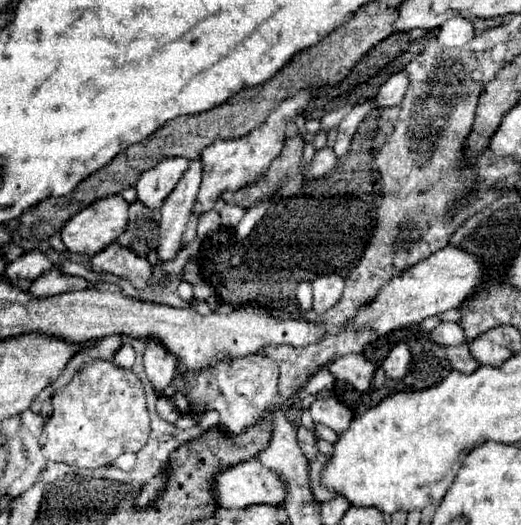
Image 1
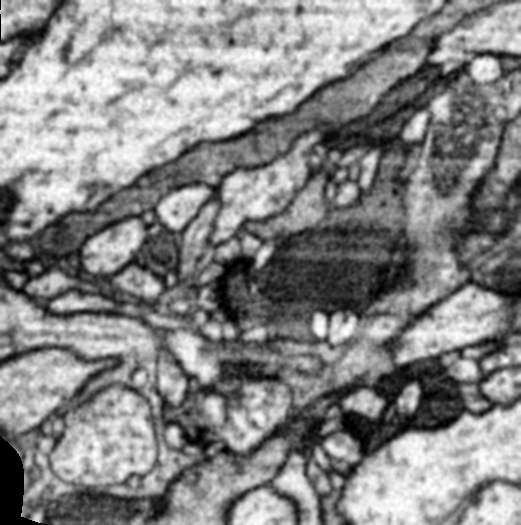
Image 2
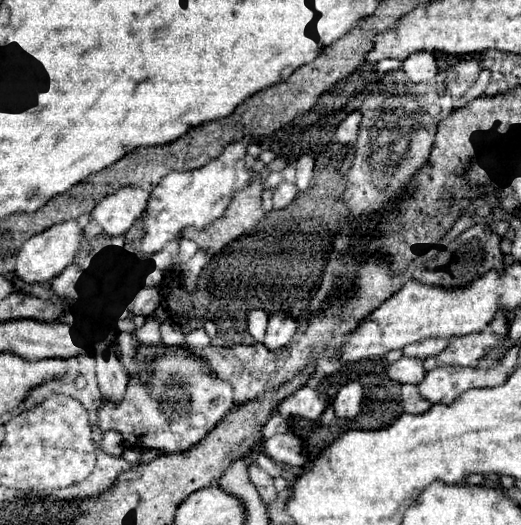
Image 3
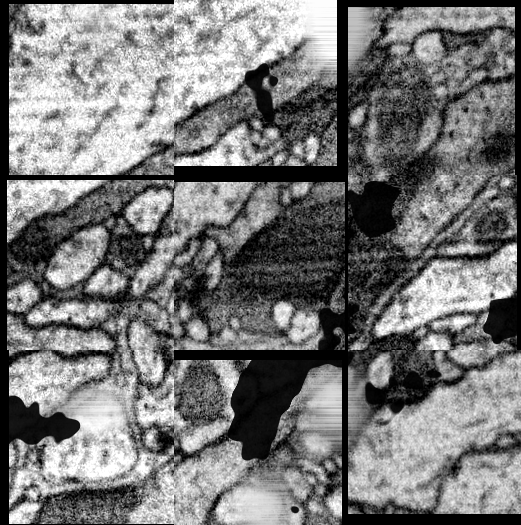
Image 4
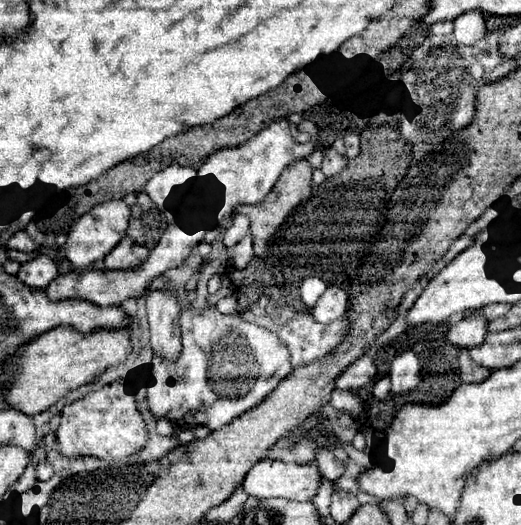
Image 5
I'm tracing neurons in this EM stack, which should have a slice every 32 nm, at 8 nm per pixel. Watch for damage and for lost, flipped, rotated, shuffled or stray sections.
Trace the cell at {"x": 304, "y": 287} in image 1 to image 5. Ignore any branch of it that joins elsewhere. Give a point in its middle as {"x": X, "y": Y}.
{"x": 312, "y": 289}

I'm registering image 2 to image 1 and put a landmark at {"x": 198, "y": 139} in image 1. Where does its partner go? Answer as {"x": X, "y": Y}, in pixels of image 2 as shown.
{"x": 221, "y": 165}

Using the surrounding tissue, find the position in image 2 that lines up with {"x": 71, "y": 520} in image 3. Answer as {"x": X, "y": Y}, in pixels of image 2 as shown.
{"x": 130, "y": 515}

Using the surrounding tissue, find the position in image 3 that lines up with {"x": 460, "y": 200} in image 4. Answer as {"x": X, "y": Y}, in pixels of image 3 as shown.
{"x": 442, "y": 225}

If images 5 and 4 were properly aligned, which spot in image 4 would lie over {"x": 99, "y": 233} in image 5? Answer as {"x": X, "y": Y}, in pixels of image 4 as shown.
{"x": 79, "y": 258}

